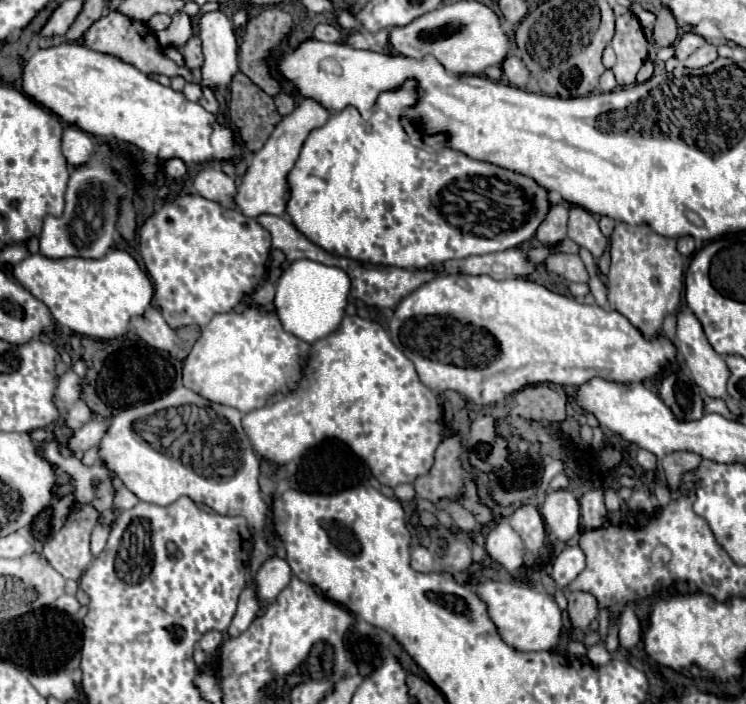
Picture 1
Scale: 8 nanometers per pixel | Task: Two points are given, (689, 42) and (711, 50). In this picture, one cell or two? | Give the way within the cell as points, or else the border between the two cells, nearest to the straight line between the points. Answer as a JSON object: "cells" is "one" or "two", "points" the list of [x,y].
{"cells":"two","points":[[684,64],[685,59],[687,59],[687,57],[689,57],[691,53],[694,53],[697,49],[699,49],[699,47],[705,45],[706,42]]}

